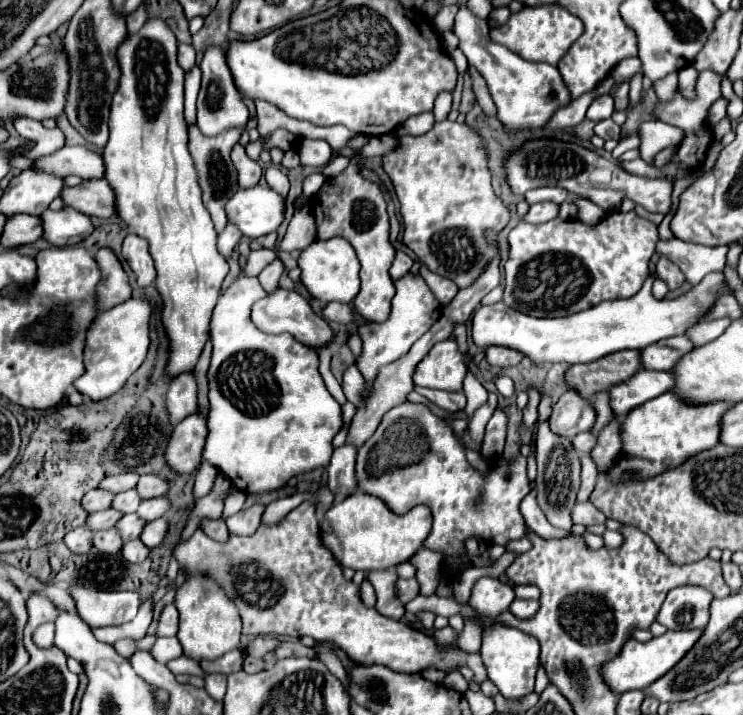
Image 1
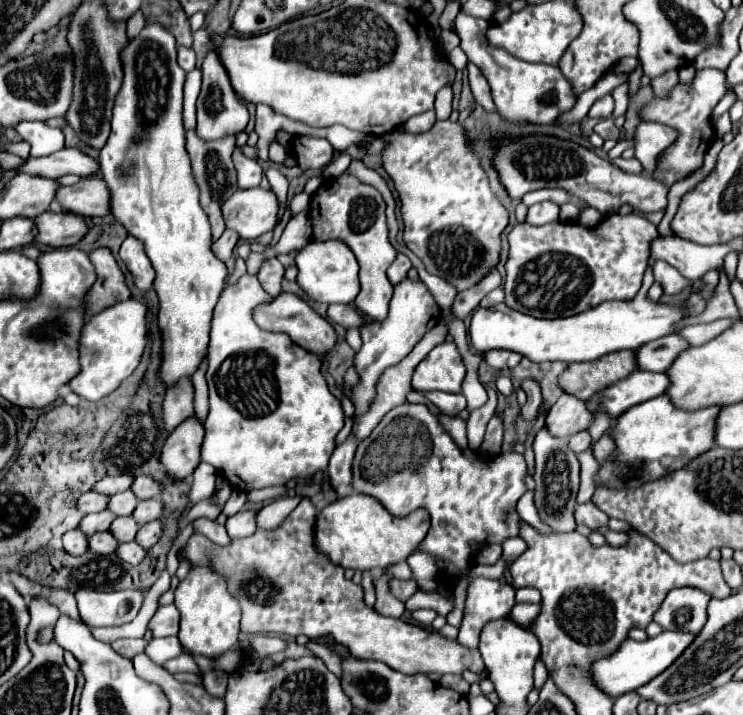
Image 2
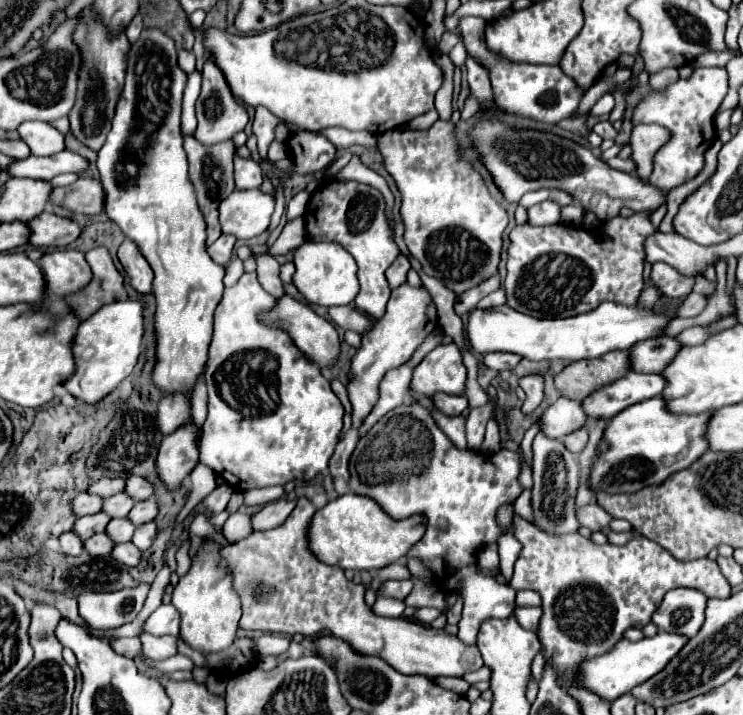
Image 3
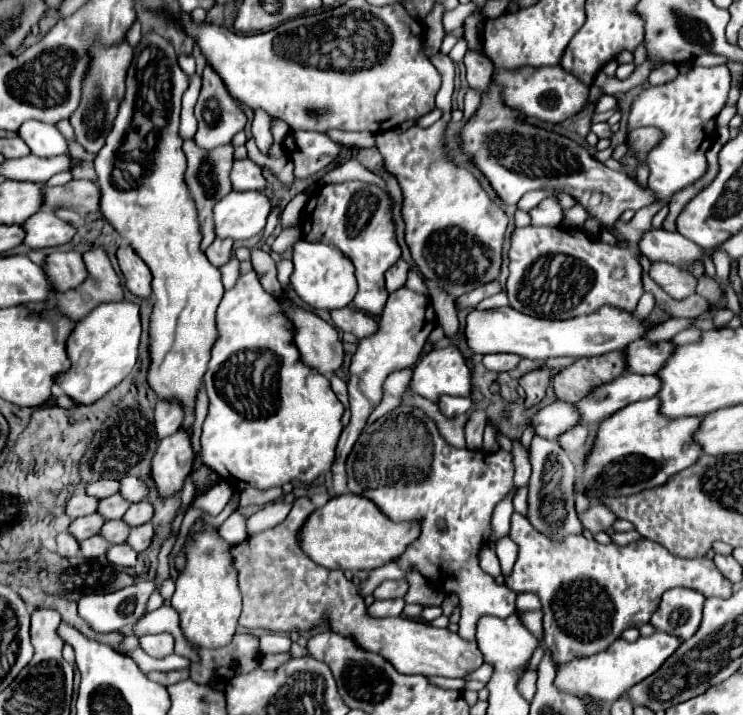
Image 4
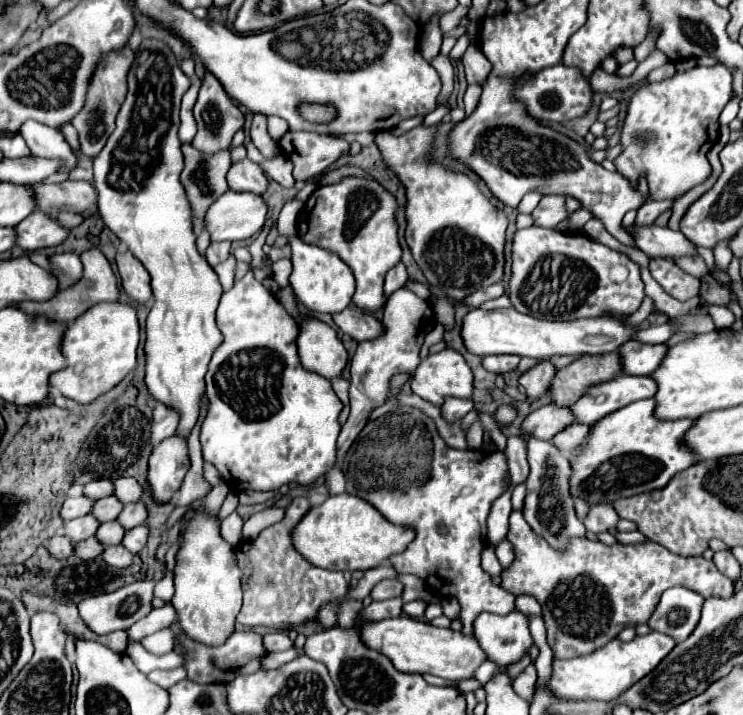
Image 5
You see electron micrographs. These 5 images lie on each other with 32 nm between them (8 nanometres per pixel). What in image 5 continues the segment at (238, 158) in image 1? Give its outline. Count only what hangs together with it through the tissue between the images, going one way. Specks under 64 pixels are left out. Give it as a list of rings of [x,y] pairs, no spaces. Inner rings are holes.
[[[244,158],[242,162],[232,164],[232,168],[228,170],[228,186],[234,192],[254,192],[258,196],[262,196],[266,192],[266,174],[262,172],[262,168]]]

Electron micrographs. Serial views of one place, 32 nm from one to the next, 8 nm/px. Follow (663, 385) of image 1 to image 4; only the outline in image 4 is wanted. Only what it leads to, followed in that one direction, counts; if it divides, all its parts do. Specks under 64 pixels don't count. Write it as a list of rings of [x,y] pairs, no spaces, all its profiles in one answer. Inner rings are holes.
[[[624,374],[620,376],[620,380],[612,380],[608,384],[602,384],[600,388],[594,388],[590,396],[576,404],[576,408],[584,424],[600,422],[632,402],[654,398],[658,390],[660,390],[658,376]]]

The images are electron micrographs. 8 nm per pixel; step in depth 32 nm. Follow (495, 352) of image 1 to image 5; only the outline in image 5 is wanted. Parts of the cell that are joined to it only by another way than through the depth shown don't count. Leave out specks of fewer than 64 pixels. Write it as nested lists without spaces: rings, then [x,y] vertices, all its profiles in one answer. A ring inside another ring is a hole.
[[[484,356],[482,358],[482,366],[492,372],[492,374],[506,374],[512,372],[520,362],[520,356]]]

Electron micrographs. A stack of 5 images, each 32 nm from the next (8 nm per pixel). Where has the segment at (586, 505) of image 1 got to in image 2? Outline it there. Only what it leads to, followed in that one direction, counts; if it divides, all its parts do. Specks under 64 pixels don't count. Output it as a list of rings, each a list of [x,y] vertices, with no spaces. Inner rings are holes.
[[[594,502],[576,506],[574,516],[576,516],[576,522],[578,522],[578,524],[588,526],[590,530],[596,530],[596,528],[600,528],[600,526],[606,526],[608,520],[610,520]]]

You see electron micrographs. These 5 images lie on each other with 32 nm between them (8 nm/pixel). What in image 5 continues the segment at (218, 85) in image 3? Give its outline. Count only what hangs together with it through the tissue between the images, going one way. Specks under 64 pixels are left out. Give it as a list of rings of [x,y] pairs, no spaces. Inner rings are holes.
[[[206,72],[200,92],[198,92],[198,100],[194,104],[194,118],[198,124],[198,132],[192,140],[192,146],[196,150],[200,150],[202,154],[216,154],[220,150],[228,150],[232,136],[242,128],[244,124],[244,116],[240,112],[240,108],[228,98],[228,94],[224,92],[224,88],[220,88],[220,82]]]

